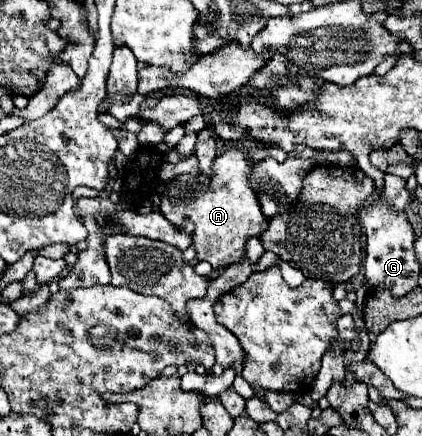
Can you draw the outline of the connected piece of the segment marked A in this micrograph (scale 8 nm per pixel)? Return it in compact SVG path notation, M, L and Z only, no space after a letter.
M225 151L213 163L215 175L209 179L209 191L201 193L197 187L197 179L191 175L181 175L171 183L165 183L165 193L161 197L161 213L173 225L181 227L183 215L187 215L195 223L193 231L193 247L197 249L197 259L211 263L211 267L221 267L227 263L239 263L245 257L245 243L249 237L261 235L267 227L267 217L259 207L257 193L249 185L251 175L251 159L245 151Z

